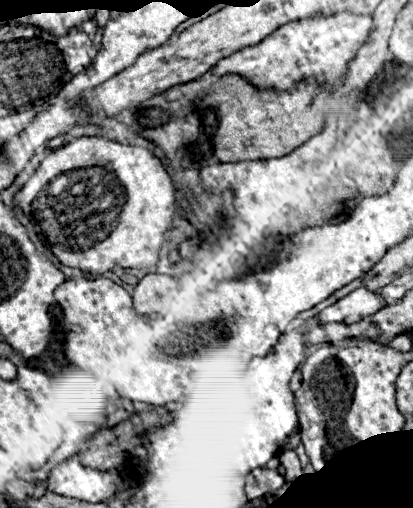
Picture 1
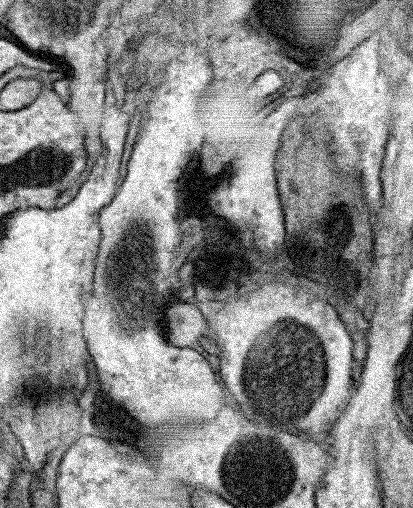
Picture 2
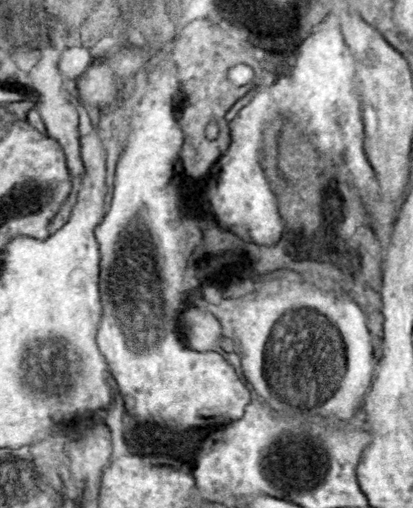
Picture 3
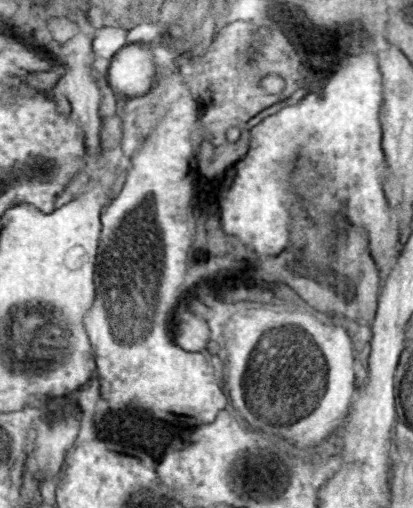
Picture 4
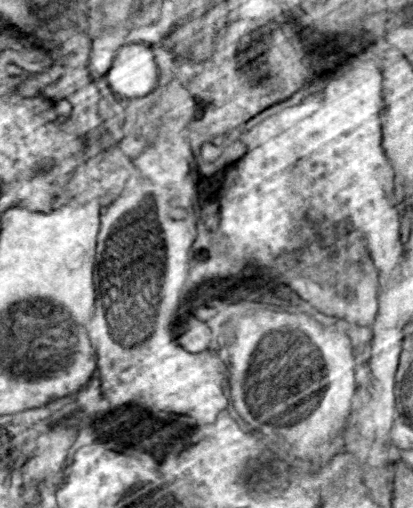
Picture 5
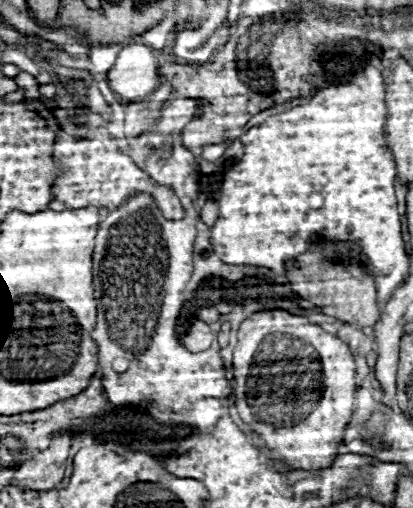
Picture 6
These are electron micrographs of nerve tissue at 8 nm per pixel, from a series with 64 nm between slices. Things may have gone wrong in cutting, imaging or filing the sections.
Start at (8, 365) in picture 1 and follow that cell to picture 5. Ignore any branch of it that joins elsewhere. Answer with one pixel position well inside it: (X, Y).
(230, 472)

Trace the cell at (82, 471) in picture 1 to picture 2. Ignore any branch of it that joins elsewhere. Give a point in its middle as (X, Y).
(37, 450)

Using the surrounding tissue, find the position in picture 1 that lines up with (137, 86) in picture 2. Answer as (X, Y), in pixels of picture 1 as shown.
(380, 274)

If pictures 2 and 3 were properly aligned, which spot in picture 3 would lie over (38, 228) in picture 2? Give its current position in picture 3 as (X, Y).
(36, 258)

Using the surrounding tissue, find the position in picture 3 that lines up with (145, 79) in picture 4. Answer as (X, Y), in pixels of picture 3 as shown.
(116, 92)

